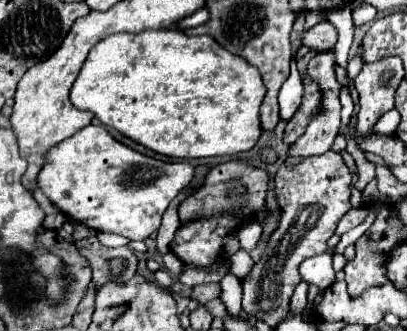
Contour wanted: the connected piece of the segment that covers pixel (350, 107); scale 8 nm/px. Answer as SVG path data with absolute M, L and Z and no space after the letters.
M340 90L340 104L342 104L342 112L340 112L340 134L346 134L346 128L350 124L350 118L354 114L354 102L352 102L352 94L348 90Z

